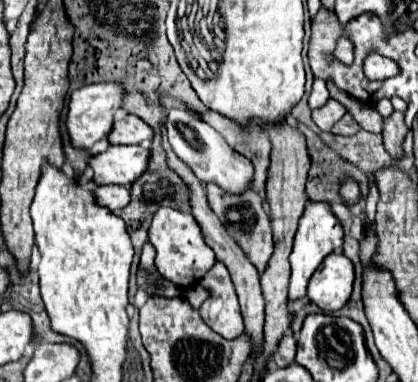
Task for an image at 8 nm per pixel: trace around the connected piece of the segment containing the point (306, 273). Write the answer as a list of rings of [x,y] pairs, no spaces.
[[[309,201],[305,207],[303,217],[299,219],[299,229],[295,235],[295,245],[289,257],[291,263],[291,283],[289,283],[289,299],[303,299],[305,287],[313,275],[313,271],[321,265],[321,261],[335,251],[341,251],[343,247],[343,227],[337,221],[333,207],[325,201]]]

